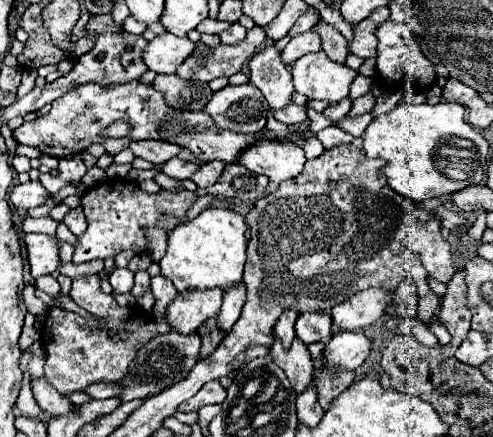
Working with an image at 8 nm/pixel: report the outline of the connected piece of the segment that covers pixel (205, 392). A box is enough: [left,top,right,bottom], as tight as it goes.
[179,381,226,411]

